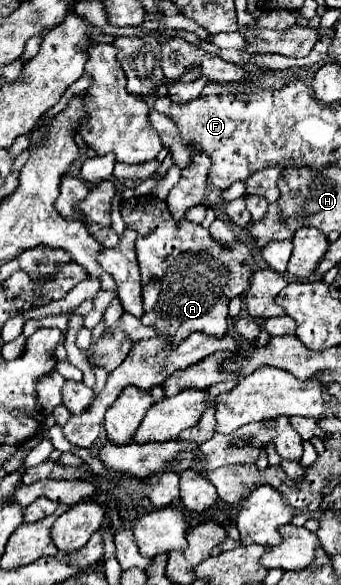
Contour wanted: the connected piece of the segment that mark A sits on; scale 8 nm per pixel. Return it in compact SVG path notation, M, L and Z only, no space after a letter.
M135 196L121 202L123 222L137 232L145 310L141 322L155 328L157 336L173 338L173 348L193 332L223 338L227 332L229 300L247 290L255 260L245 242L235 242L233 250L223 250L209 236L209 230L197 224L187 228L185 218L175 222L169 213L166 202L155 200L155 196Z

